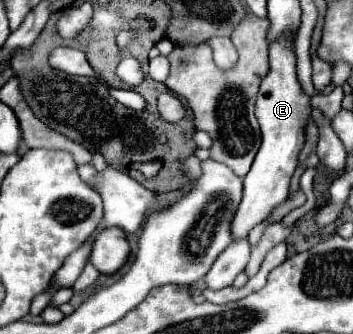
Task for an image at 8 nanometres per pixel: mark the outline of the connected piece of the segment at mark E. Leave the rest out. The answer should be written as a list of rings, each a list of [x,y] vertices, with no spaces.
[[[269,44],[269,72],[261,82],[255,106],[263,142],[249,174],[243,178],[243,200],[231,220],[233,240],[247,238],[251,228],[261,224],[289,194],[289,180],[297,168],[299,148],[303,148],[303,128],[311,114],[311,96],[303,94],[299,84],[297,56],[293,50],[295,48],[283,48],[283,44]]]

